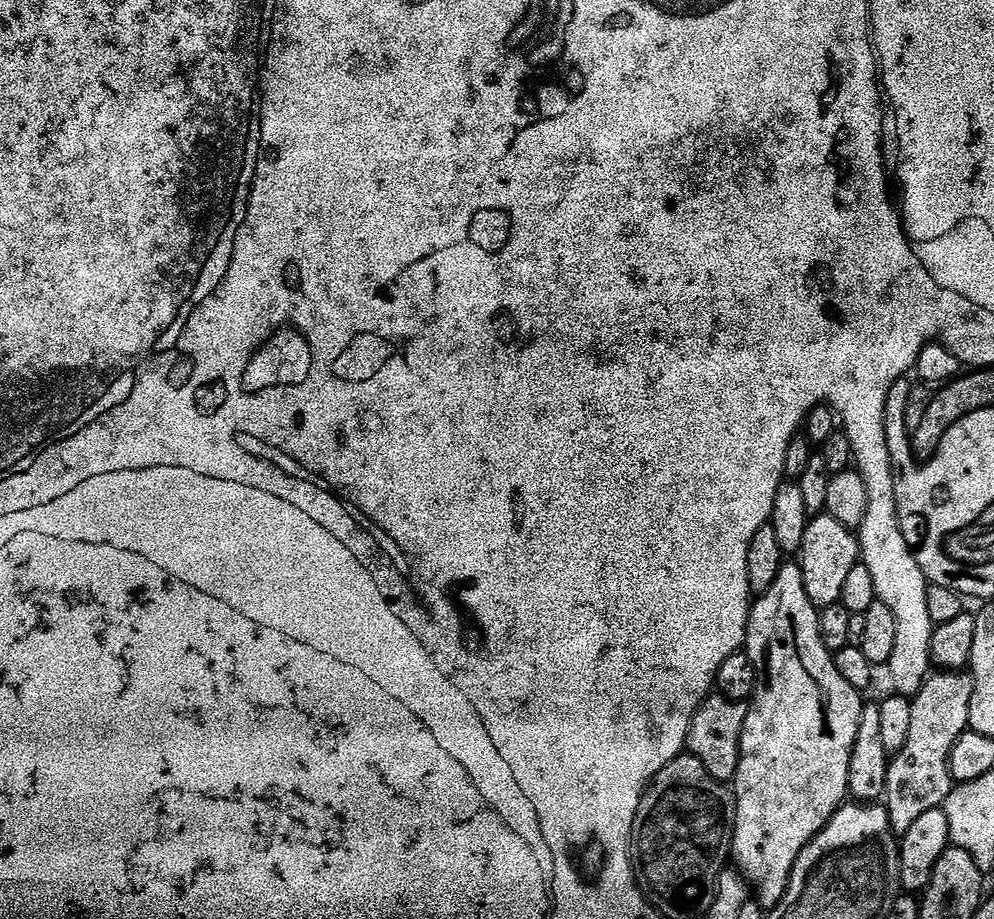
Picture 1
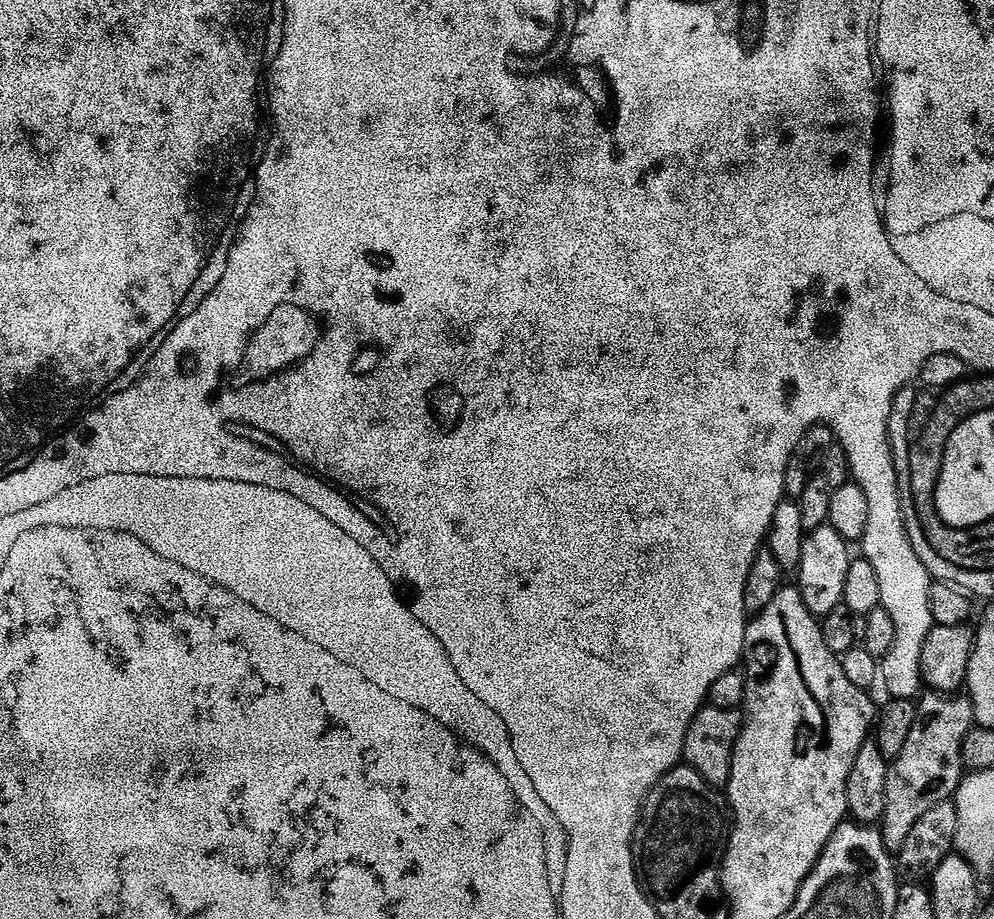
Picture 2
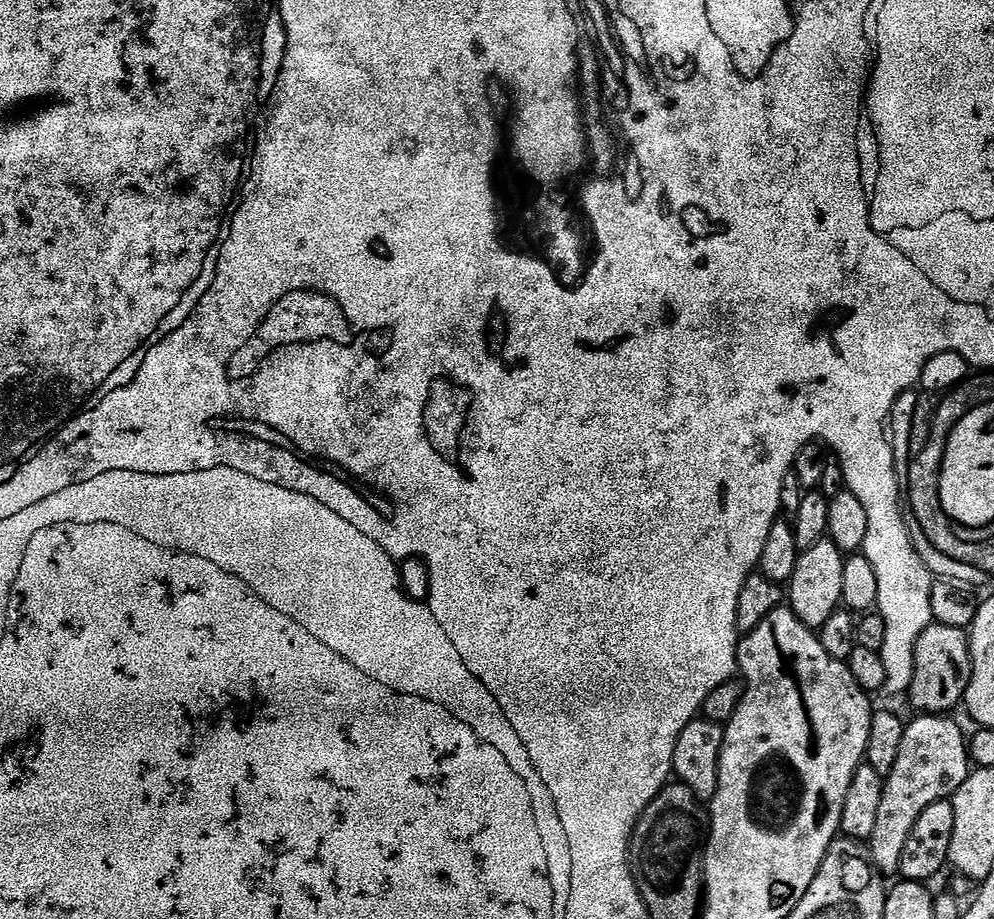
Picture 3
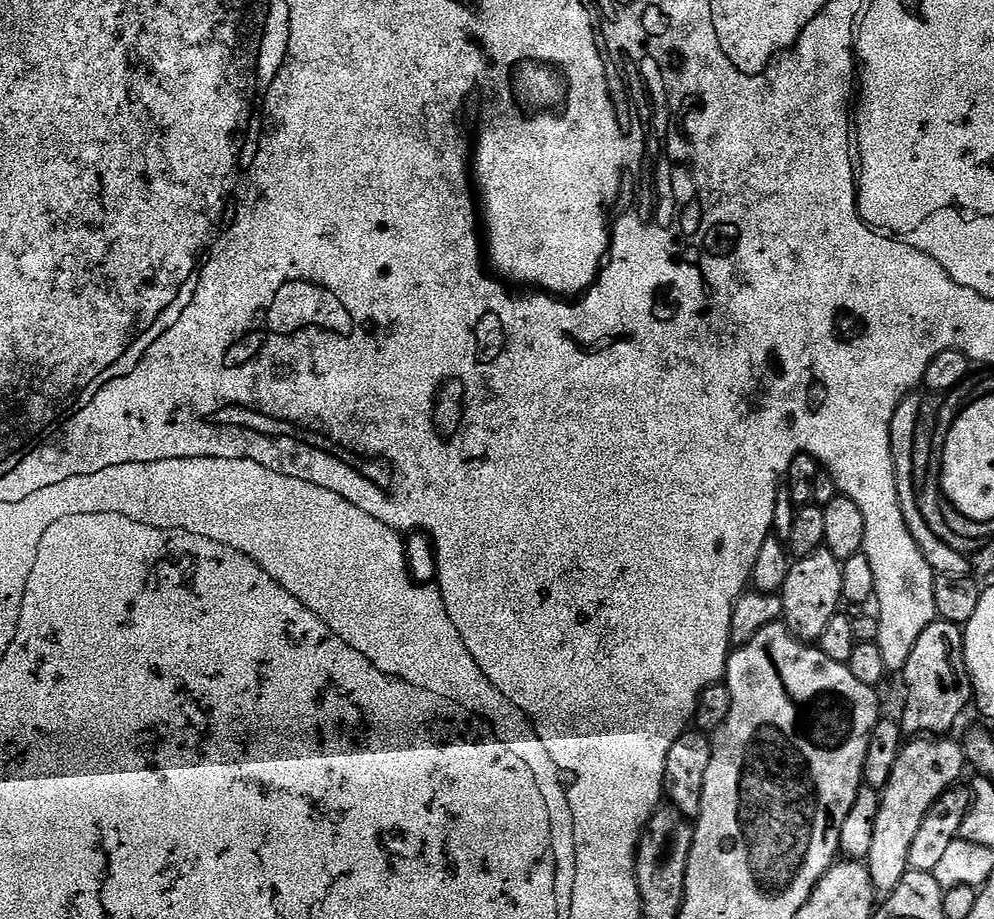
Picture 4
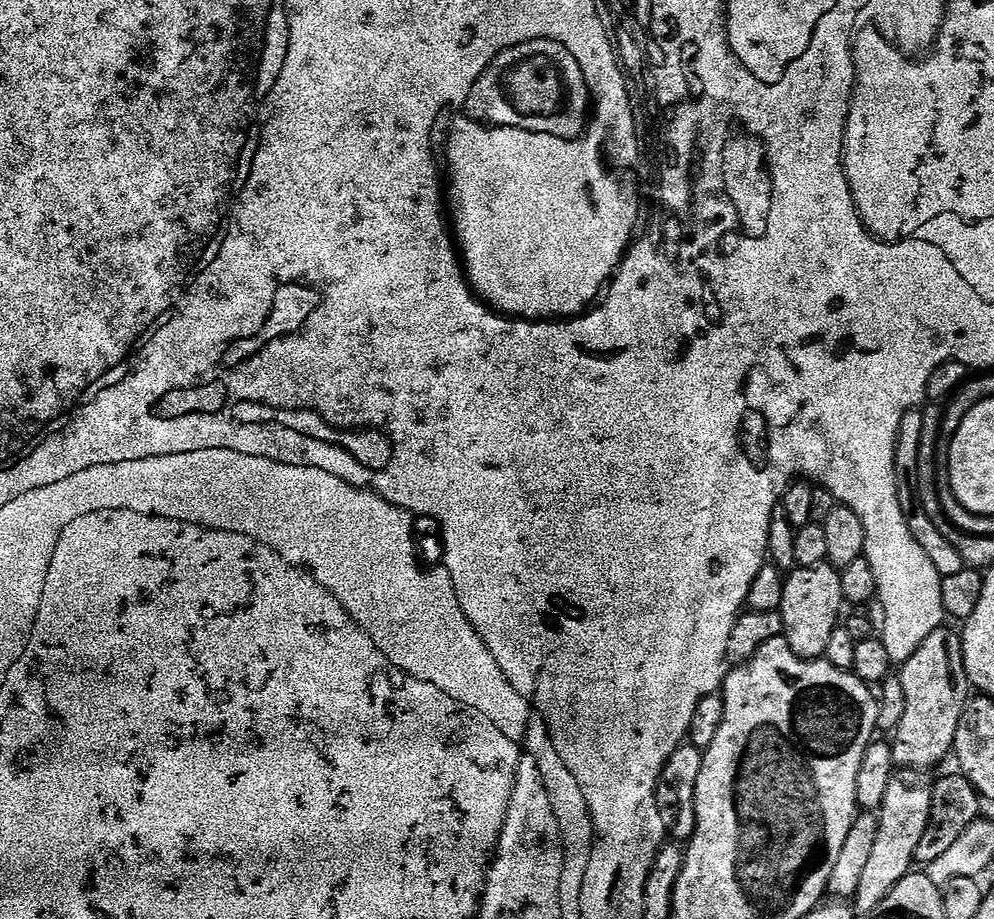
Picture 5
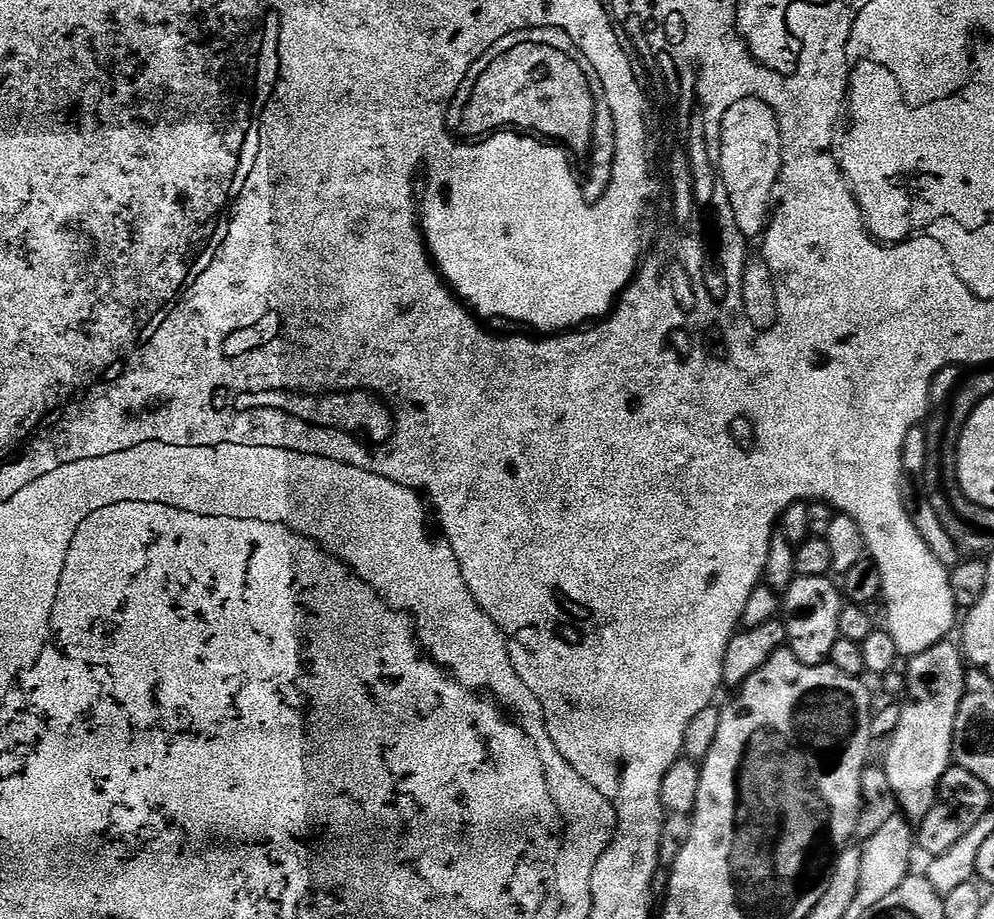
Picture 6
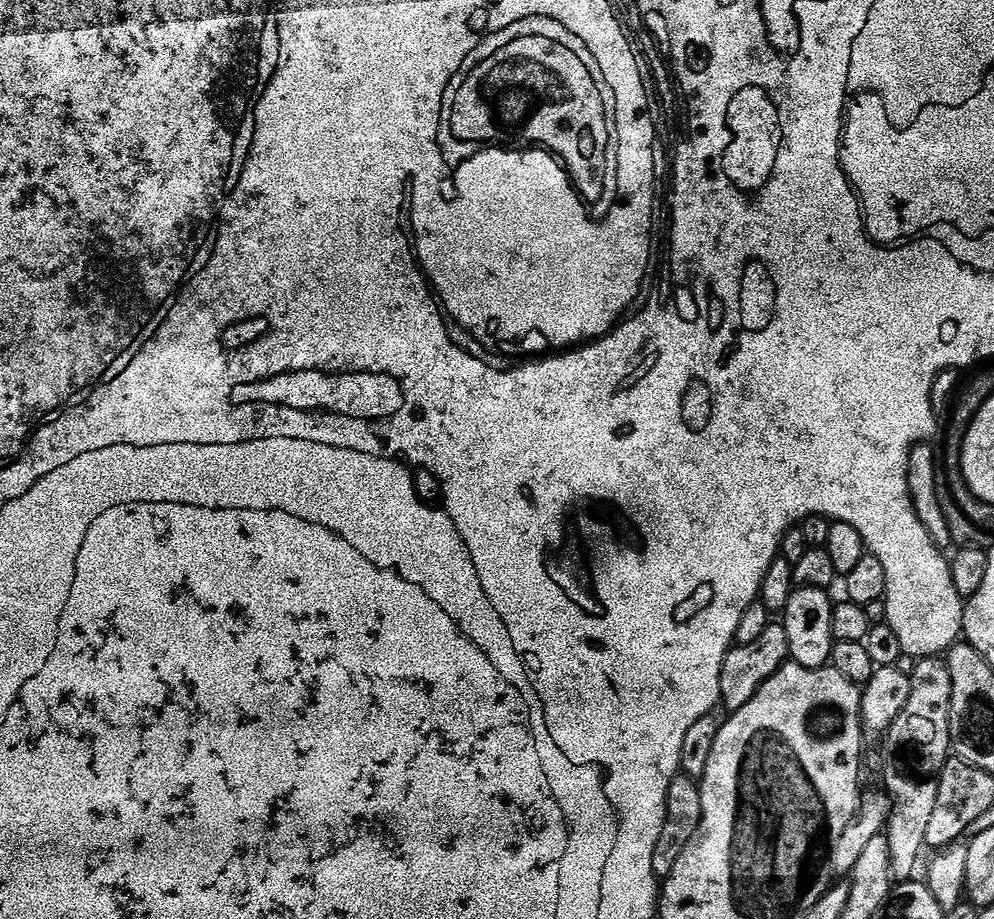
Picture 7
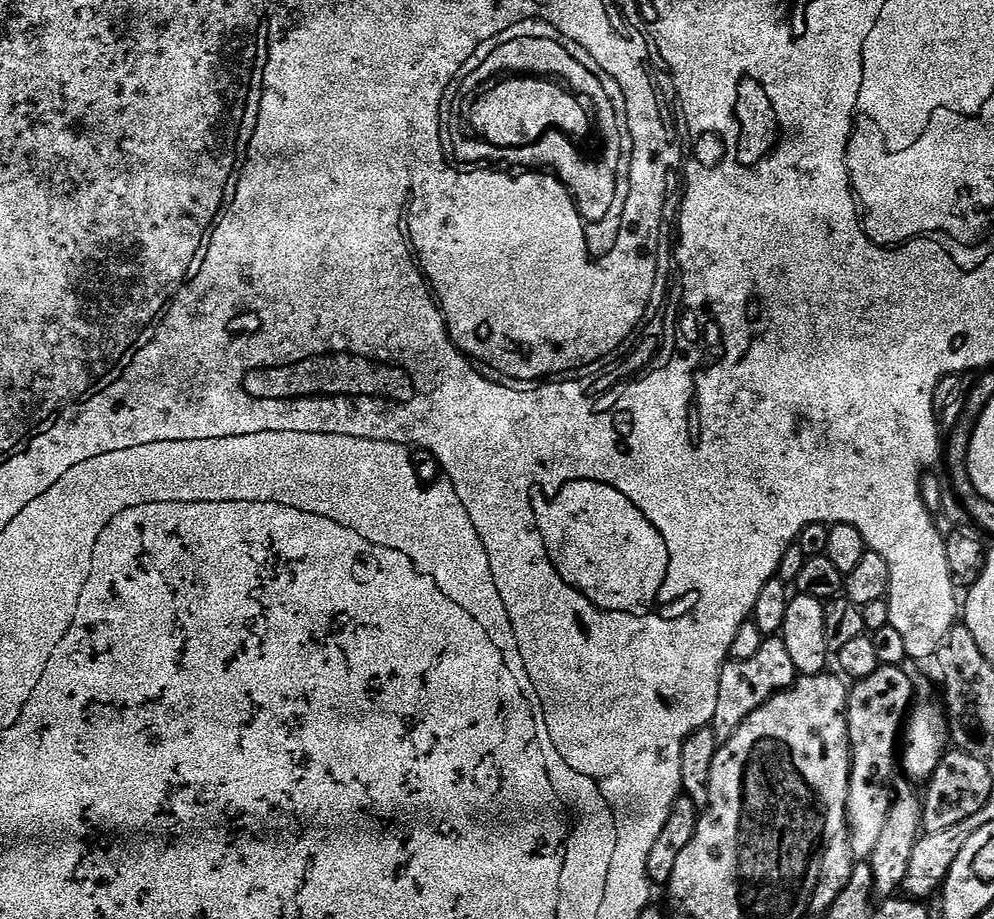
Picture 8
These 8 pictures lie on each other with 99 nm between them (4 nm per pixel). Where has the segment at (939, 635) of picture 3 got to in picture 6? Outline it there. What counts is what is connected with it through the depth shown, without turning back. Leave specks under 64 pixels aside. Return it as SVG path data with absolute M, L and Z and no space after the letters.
M946 639L940 644L930 646L930 650L922 650L922 654L911 657L907 661L908 672L906 671L906 696L909 700L905 702L904 709L900 712L900 717L896 720L896 729L892 732L892 741L888 744L888 753L884 756L882 767L886 778L890 778L890 786L896 795L896 803L899 811L905 820L909 822L919 822L926 818L926 814L930 814L930 806L934 806L934 798L938 794L938 786L942 782L942 774L946 774L946 770L953 767L954 757L952 755L952 743L954 742L954 722L958 718L958 706L962 702L962 694L964 693L964 678L966 675L966 657L959 643L952 644L951 639Z

